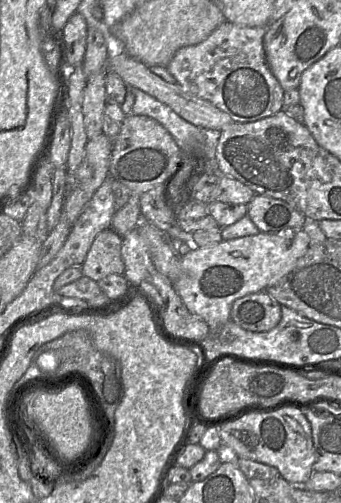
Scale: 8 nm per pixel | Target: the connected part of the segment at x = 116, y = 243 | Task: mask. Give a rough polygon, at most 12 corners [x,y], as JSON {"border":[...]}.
{"border":[[112,228],[95,237],[81,266],[98,282],[123,275],[122,237]]}

